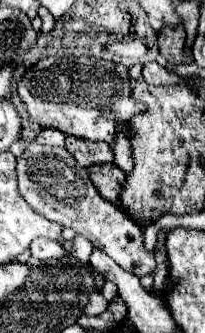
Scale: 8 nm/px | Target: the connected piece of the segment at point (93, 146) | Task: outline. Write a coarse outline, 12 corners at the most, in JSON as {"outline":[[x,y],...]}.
{"outline":[[67,135],[65,147],[81,167],[111,163],[103,141]]}

